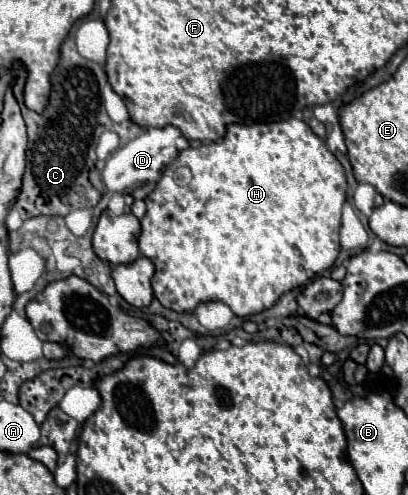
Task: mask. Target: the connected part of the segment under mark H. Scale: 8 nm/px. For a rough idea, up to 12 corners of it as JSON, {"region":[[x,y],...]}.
{"region":[[297,118],[145,198],[169,310],[259,314],[335,264],[347,180]]}

